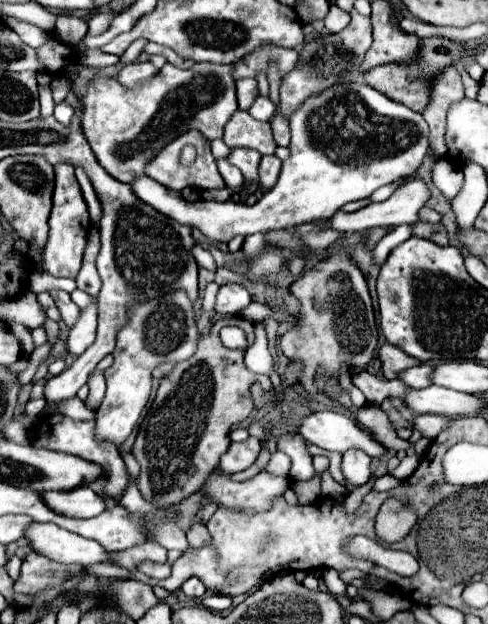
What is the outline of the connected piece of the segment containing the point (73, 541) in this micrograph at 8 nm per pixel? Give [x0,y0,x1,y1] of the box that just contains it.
[25,522,109,566]

